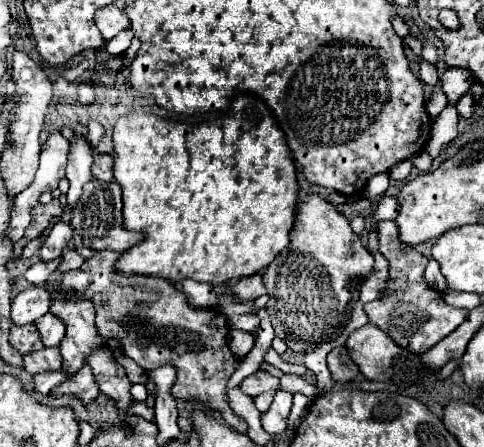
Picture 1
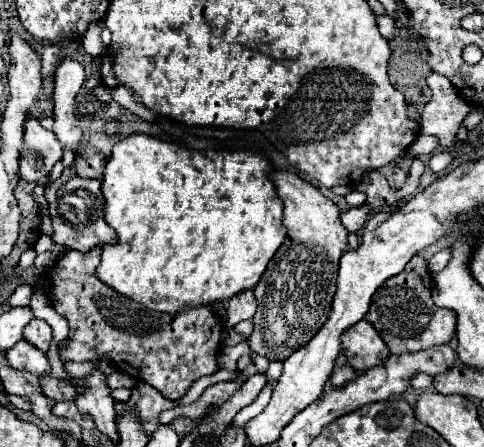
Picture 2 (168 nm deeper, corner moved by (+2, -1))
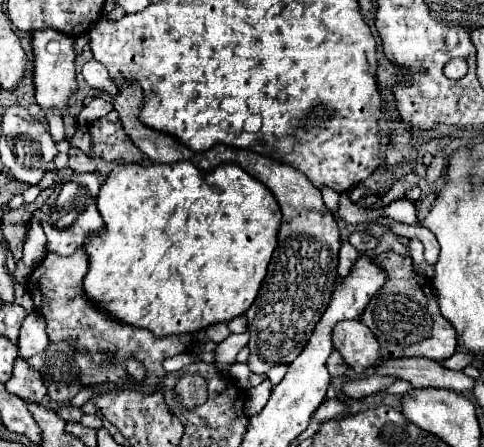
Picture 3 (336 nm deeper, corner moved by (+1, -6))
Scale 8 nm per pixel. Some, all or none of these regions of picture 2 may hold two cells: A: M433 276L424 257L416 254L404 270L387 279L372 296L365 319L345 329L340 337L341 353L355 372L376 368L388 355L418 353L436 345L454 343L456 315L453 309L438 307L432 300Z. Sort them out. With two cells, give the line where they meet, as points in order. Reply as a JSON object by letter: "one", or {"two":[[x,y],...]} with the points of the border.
{"A":{"two":[[365,317],[379,335],[391,353]]}}

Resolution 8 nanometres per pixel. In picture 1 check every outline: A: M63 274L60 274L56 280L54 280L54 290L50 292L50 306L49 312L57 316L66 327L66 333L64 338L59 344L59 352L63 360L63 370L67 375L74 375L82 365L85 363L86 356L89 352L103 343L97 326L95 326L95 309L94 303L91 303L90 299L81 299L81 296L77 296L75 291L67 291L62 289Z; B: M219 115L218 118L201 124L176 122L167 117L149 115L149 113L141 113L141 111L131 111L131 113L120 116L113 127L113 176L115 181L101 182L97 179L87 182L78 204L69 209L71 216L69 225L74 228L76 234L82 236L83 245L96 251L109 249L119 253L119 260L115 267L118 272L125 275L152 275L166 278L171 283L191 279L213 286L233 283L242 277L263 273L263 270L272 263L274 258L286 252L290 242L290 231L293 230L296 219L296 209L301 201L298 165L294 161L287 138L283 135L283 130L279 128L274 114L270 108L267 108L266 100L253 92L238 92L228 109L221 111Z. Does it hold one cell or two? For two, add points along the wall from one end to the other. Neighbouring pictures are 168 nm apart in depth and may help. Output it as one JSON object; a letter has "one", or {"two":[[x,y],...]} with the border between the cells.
{"A":"one","B":{"two":[[115,180],[121,189],[123,225],[144,235],[119,255]]}}

